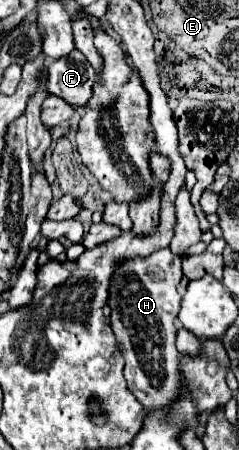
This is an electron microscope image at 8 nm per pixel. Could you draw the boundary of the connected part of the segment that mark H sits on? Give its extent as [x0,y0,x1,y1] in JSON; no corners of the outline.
[109,248,181,410]

